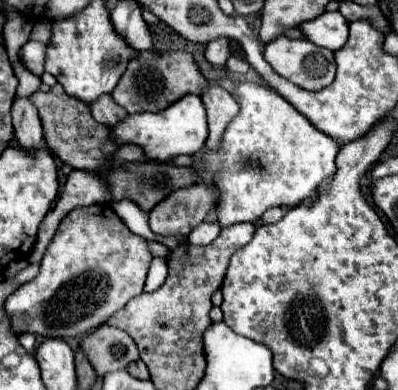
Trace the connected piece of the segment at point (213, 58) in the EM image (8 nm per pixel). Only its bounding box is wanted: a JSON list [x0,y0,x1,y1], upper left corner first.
[206,38,230,66]

